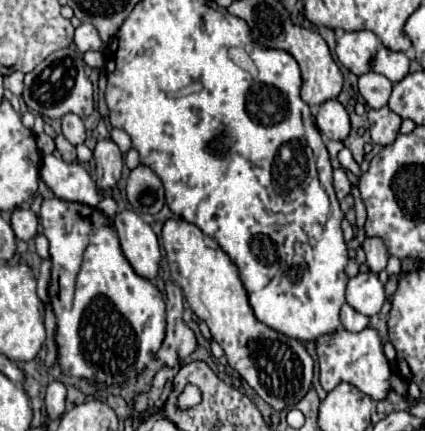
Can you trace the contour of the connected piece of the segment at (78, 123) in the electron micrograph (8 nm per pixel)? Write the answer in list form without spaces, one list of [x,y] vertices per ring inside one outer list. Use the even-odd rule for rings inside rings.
[[[66,114],[62,118],[62,134],[66,136],[66,140],[74,146],[82,144],[86,140],[86,128],[84,128],[84,122],[80,116],[76,114]]]

